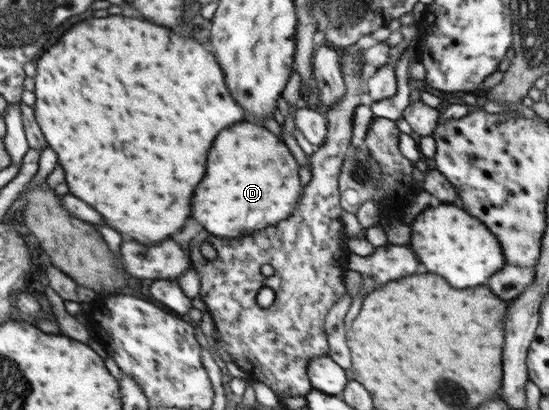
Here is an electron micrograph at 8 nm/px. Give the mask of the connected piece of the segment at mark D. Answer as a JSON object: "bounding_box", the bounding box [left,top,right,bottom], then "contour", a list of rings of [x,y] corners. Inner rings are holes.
{"bounding_box":[191,119,301,237],"contour":[[[244,119],[243,123],[231,125],[231,129],[219,133],[219,141],[215,141],[215,149],[211,149],[211,161],[207,161],[207,177],[203,177],[199,189],[195,189],[195,209],[191,209],[191,217],[217,237],[239,237],[285,219],[301,195],[297,163],[289,149],[263,124]]]}

